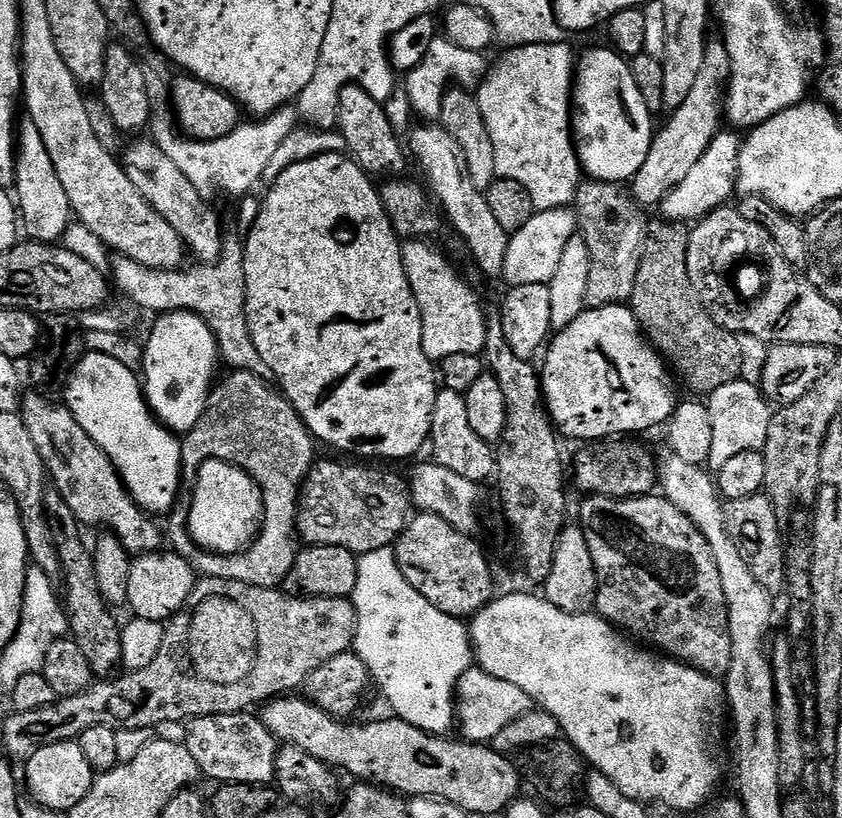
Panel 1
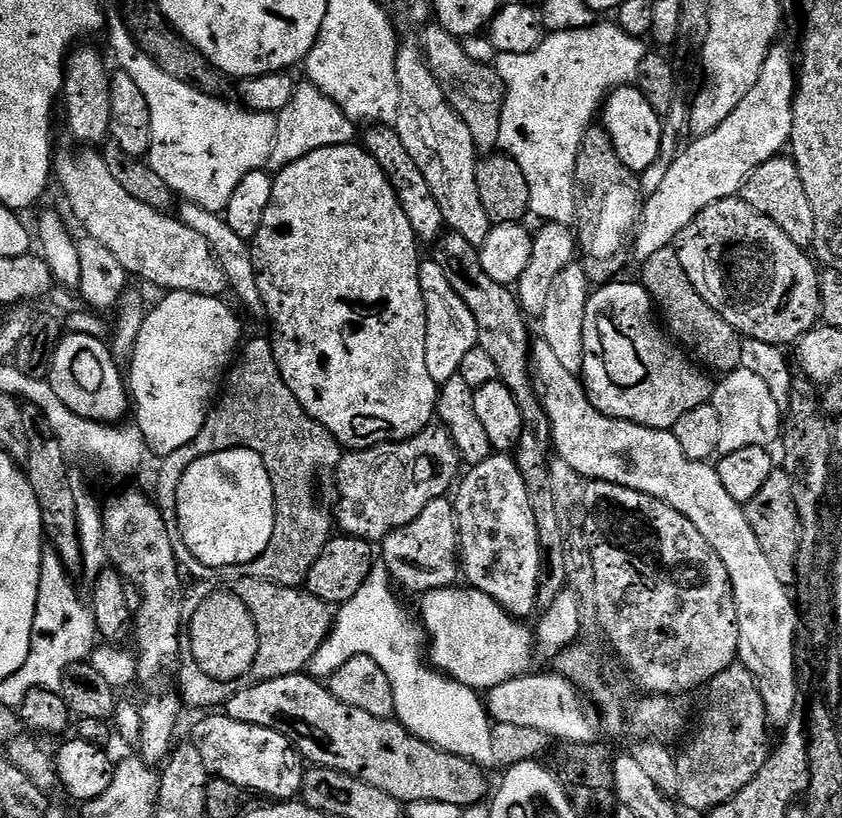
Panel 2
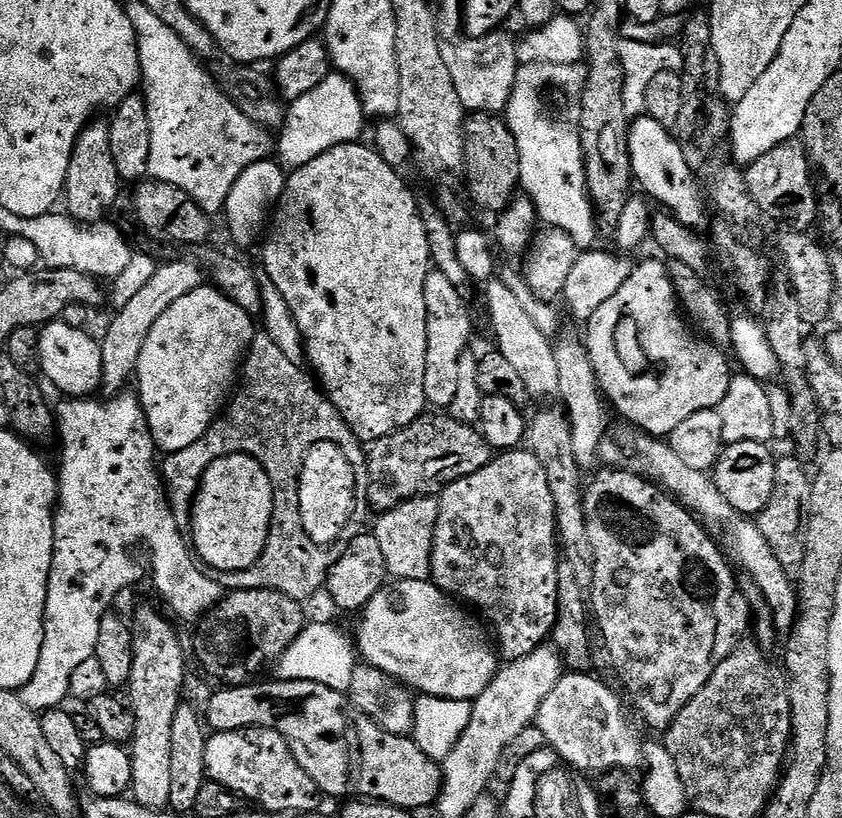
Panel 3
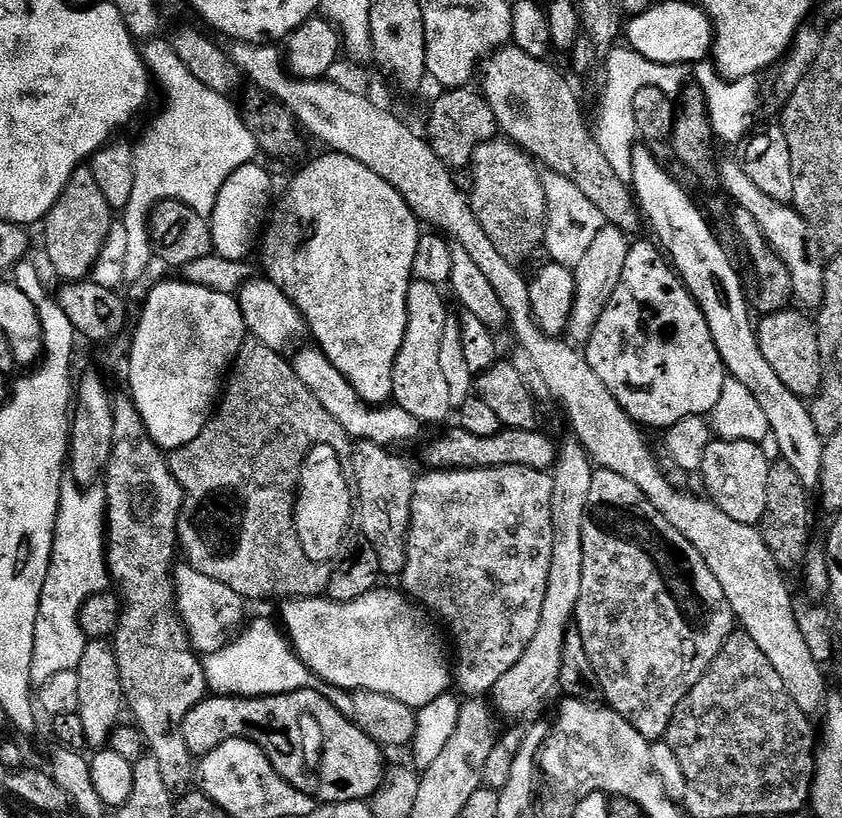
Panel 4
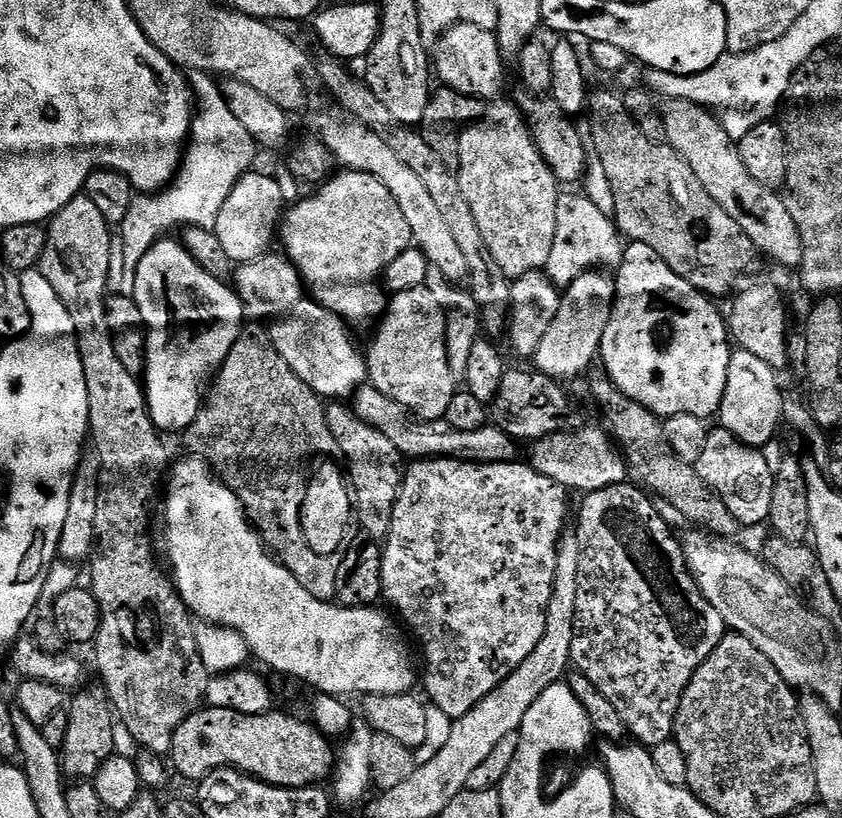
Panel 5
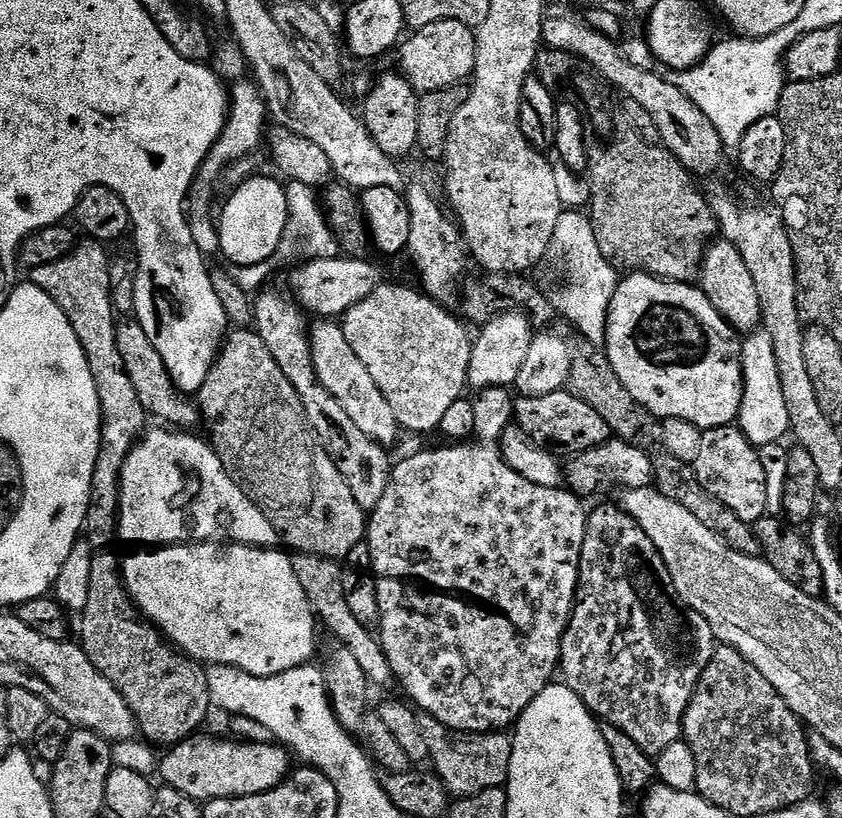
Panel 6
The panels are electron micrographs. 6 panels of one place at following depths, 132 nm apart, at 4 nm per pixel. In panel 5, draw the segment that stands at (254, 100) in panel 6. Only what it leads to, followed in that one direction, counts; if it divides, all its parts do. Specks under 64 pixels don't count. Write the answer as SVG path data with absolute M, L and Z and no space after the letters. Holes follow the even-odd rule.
M189 71L186 79L198 107L192 118L190 139L183 149L176 175L167 188L155 194L137 195L130 206L130 214L126 214L126 218L118 226L125 263L122 288L119 292L122 296L132 297L138 262L142 262L144 255L156 245L157 240L171 233L168 232L171 228L182 224L185 229L215 229L222 206L230 197L235 184L255 165L252 163L256 160L258 145L227 109L221 85L206 72Z

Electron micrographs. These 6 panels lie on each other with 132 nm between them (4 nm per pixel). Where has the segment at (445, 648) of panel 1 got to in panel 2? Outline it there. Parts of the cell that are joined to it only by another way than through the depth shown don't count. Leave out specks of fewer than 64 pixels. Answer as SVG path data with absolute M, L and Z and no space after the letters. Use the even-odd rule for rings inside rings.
M373 567L362 590L358 590L358 594L354 594L354 598L339 605L334 616L332 633L311 660L308 667L309 673L315 679L327 680L339 668L346 666L346 662L350 662L350 658L355 656L374 658L374 662L378 662L378 666L382 666L382 674L386 674L386 678L390 678L390 686L394 690L395 710L393 715L408 732L414 733L420 740L434 745L444 752L454 753L458 757L474 761L485 772L497 769L495 733L485 701L477 689L467 688L464 683L458 683L453 678L437 672L426 663L426 640L422 635L421 625L413 617L413 621L408 617L407 610L400 605L400 600L392 593L392 588L394 589L394 581L388 575L387 568Z

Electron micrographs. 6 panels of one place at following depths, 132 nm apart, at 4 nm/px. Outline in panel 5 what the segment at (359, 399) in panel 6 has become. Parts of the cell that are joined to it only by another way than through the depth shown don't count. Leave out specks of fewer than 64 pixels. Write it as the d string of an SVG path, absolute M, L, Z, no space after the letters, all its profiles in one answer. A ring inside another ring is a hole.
M305 298L292 308L288 316L273 321L268 333L269 340L278 350L278 354L282 355L282 360L294 370L298 378L302 378L302 382L310 386L313 393L326 400L344 400L351 397L358 387L365 385L370 376L367 359L360 354L348 331L350 330L347 323L340 316L326 310L316 301Z

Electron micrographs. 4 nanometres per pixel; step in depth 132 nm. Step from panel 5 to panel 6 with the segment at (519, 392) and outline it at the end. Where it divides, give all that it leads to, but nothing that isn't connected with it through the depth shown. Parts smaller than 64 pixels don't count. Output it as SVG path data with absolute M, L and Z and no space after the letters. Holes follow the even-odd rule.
M568 390L540 396L522 396L515 401L513 419L521 435L540 448L564 448L575 454L593 449L610 440L613 435L598 410Z

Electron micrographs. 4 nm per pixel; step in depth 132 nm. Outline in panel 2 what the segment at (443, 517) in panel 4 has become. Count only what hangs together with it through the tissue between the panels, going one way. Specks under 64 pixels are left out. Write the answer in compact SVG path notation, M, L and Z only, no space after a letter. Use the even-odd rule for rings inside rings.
M491 454L480 464L471 465L467 469L466 475L459 481L458 487L454 492L454 507L456 510L456 530L458 533L458 564L462 569L464 576L469 585L478 590L482 590L482 594L486 594L490 598L494 598L494 602L498 602L503 606L511 616L517 618L528 618L524 616L533 615L536 612L536 599L538 598L538 574L540 573L540 543L538 542L538 522L534 518L534 506L532 499L528 493L526 482L522 478L522 474L518 470L515 459L508 454Z

